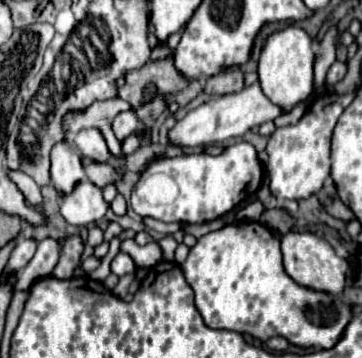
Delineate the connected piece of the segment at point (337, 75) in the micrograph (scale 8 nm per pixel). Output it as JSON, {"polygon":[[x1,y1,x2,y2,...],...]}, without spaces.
{"polygon":[[334,61,332,67,328,69,326,83,328,83,328,85,334,85,334,83,338,83,340,79,344,79,344,75,346,75,346,63,342,63,342,61]]}

